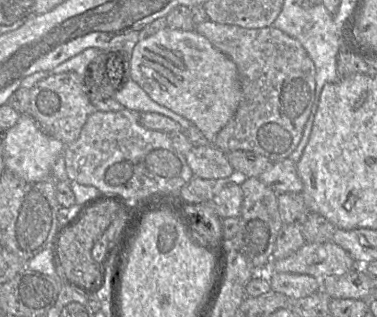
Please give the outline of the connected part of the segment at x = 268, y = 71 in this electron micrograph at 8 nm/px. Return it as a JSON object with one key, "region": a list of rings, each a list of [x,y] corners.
{"region":[[[208,19],[197,24],[195,31],[207,38],[217,50],[234,62],[242,91],[236,112],[217,133],[211,145],[225,154],[242,150],[260,154],[271,162],[286,159],[301,140],[314,101],[315,66],[306,50],[298,40],[273,26],[248,29],[237,25],[220,24]]]}

